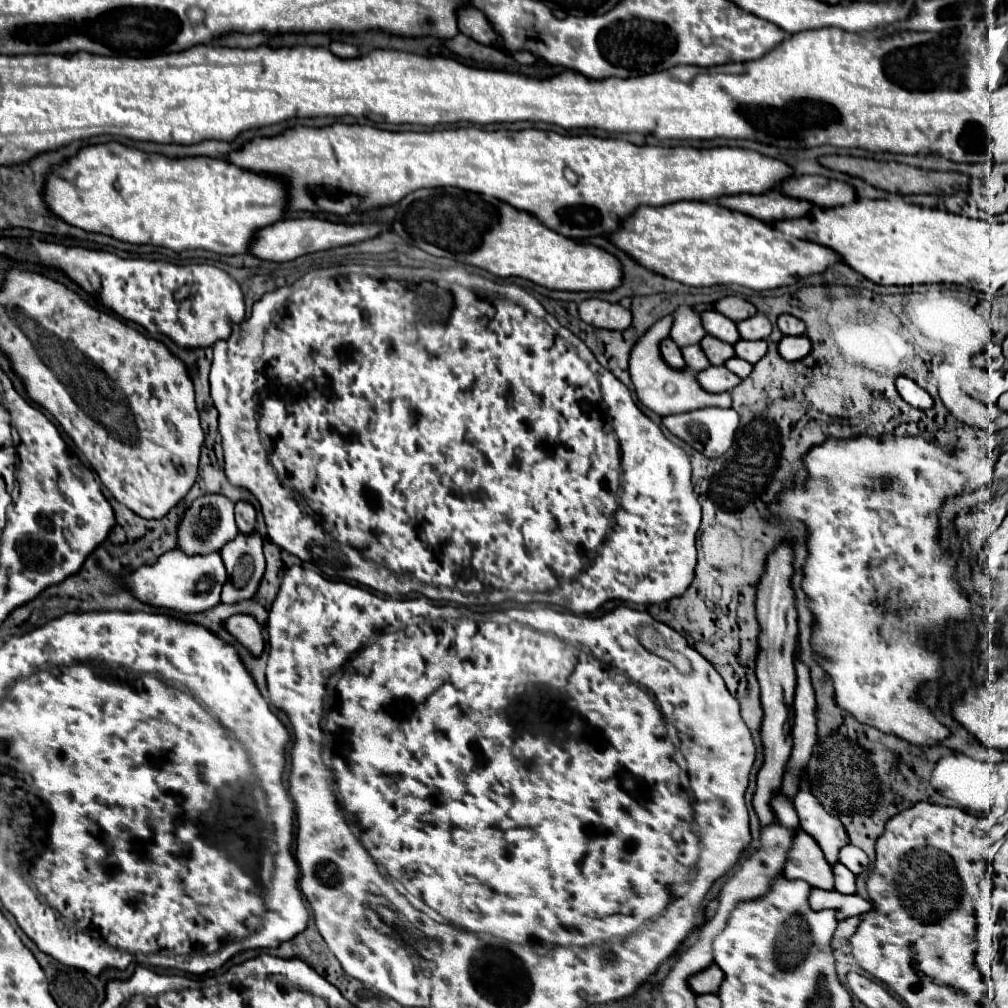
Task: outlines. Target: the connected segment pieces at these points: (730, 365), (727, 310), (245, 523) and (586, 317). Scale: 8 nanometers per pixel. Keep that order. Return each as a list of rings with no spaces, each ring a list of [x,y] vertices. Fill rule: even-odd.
[[[731,358],[731,360],[727,360],[725,368],[727,368],[727,370],[731,370],[733,374],[737,374],[739,378],[747,378],[747,376],[749,376],[749,372],[753,370],[753,366],[751,366],[749,362],[741,360],[741,358]]]
[[[727,296],[727,298],[721,298],[715,302],[715,310],[721,312],[723,316],[731,318],[733,322],[739,322],[739,320],[747,320],[751,316],[757,314],[755,306],[743,298],[737,298],[737,296]]]
[[[237,502],[235,504],[235,520],[237,520],[237,528],[241,534],[253,534],[255,532],[255,510],[251,504],[245,502]]]
[[[589,298],[579,304],[579,316],[583,322],[605,328],[605,330],[625,330],[631,324],[631,312],[621,304],[611,304],[599,298]]]

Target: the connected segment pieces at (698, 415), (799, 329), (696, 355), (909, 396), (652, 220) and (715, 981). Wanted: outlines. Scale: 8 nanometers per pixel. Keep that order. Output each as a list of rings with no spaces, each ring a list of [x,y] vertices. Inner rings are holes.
[[[701,408],[667,416],[663,418],[663,424],[671,434],[707,458],[719,458],[733,444],[739,428],[739,414],[733,408]]]
[[[789,314],[779,316],[777,326],[779,326],[779,330],[781,330],[785,336],[801,336],[801,334],[805,332],[805,324],[803,324],[799,318],[789,316]]]
[[[687,346],[681,352],[683,352],[685,364],[687,364],[689,370],[699,372],[699,370],[705,370],[709,366],[709,360],[707,360],[707,356],[703,354],[703,350],[699,346]]]
[[[899,376],[897,382],[895,382],[895,386],[897,386],[897,392],[901,394],[901,398],[903,398],[907,404],[911,404],[913,408],[919,408],[919,410],[929,410],[929,408],[933,408],[931,396],[929,396],[921,386],[917,386],[913,380],[909,380],[909,378],[905,378],[905,376]]]
[[[683,202],[683,204],[667,204],[663,208],[647,208],[647,206],[639,208],[635,216],[629,216],[623,222],[621,230],[609,234],[609,238],[617,248],[627,252],[633,260],[637,260],[645,268],[657,274],[663,274],[667,278],[679,280],[681,284],[687,284],[687,286],[739,284],[739,286],[763,292],[763,290],[773,290],[781,286],[791,286],[801,278],[825,272],[831,264],[843,262],[841,256],[827,246],[819,246],[815,242],[781,234],[769,224],[763,224],[761,220],[723,208],[715,202],[709,202],[709,204]]]
[[[711,964],[707,970],[693,974],[689,978],[689,988],[693,994],[715,994],[723,982],[723,970],[717,964]]]

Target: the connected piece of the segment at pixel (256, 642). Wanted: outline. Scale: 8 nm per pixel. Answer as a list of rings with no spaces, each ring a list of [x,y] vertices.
[[[233,616],[231,620],[227,620],[227,632],[237,638],[237,642],[247,648],[253,656],[261,656],[263,654],[263,636],[259,630],[259,624],[255,622],[253,616]]]

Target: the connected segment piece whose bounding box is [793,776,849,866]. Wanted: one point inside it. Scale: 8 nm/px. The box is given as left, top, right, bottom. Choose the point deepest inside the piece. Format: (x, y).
(828, 832)

